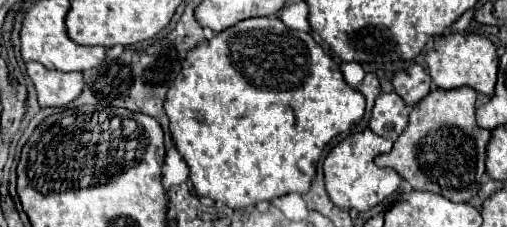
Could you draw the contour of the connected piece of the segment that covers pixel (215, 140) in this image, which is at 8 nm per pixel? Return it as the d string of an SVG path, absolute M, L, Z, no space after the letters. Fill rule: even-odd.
M273 16L273 18L243 20L243 22L235 24L229 30L223 30L223 32L215 34L213 40L195 46L187 54L187 58L183 62L183 68L181 68L181 74L177 76L177 82L167 92L165 112L171 120L171 134L173 134L173 140L177 144L177 150L181 152L181 156L185 158L185 162L191 170L189 178L193 180L195 192L199 196L219 200L229 208L241 210L241 208L255 206L261 200L273 200L273 198L279 198L279 196L291 194L291 192L307 194L309 188L311 188L311 182L315 180L317 162L319 162L325 146L331 142L331 138L335 138L341 132L351 130L357 122L361 122L361 118L365 114L365 96L345 82L345 78L341 74L341 66L333 60L333 56L323 52L323 48L313 40L313 36L309 32L293 30L293 28L285 26L277 16Z

